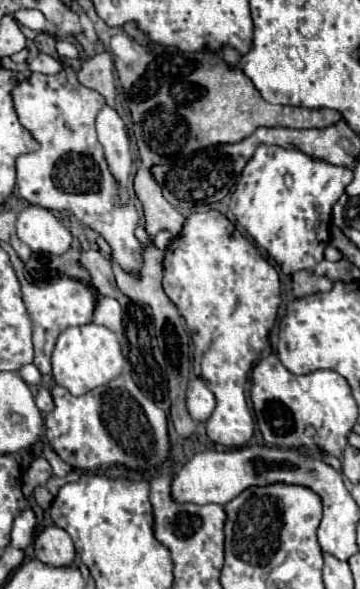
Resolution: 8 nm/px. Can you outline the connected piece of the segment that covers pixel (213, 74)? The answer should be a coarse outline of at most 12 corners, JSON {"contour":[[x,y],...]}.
{"contour":[[139,48],[115,66],[141,154],[145,230],[185,216],[149,168],[261,126],[325,128],[329,108],[269,104],[221,56]]}

